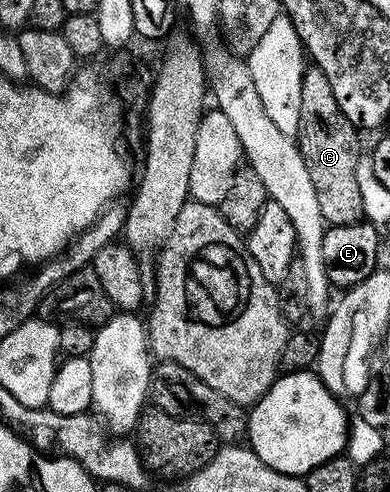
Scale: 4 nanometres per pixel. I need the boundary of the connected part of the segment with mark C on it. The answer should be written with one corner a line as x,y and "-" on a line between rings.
308,67
301,84
301,113
298,114
296,139
324,223
349,225
358,223
363,217
363,204
359,191
356,164
360,160
359,130
349,122
337,104
333,88
325,74
317,67

